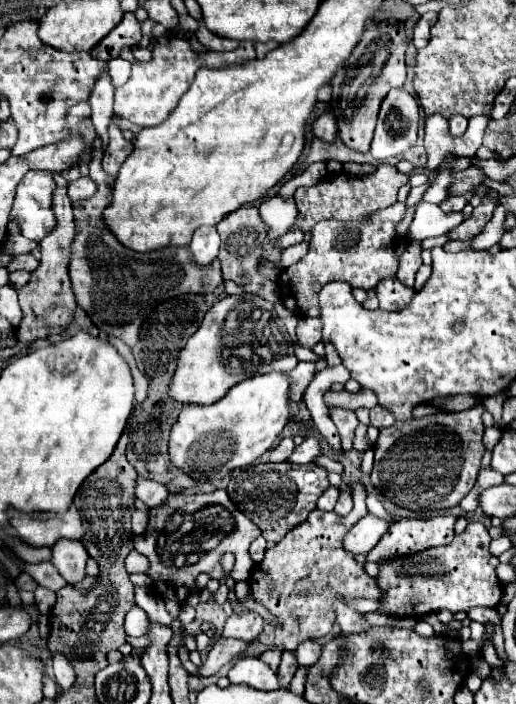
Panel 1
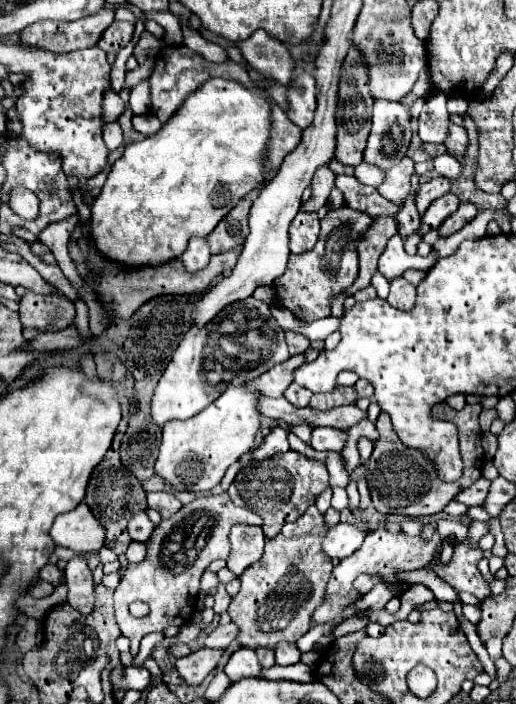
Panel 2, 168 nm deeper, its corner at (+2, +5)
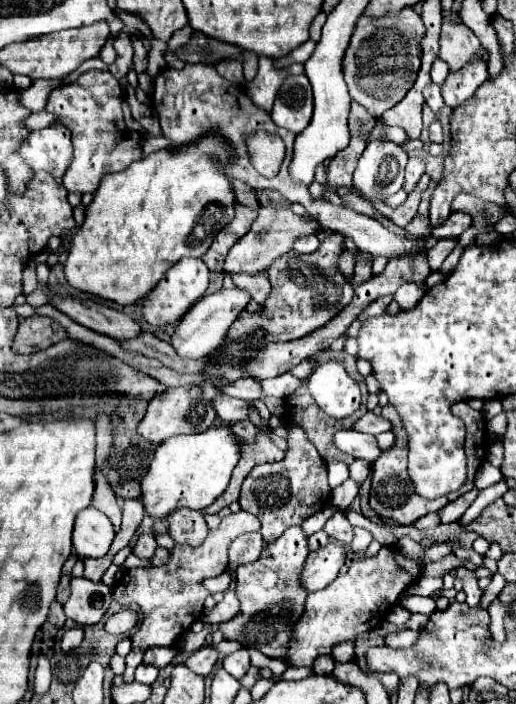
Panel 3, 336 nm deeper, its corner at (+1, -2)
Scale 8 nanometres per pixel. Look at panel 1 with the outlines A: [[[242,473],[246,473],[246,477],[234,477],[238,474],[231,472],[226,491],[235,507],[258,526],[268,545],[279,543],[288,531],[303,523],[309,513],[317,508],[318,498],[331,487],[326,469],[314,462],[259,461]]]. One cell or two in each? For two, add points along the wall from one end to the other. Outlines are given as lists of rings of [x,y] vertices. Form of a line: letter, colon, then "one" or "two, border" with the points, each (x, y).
A: one

